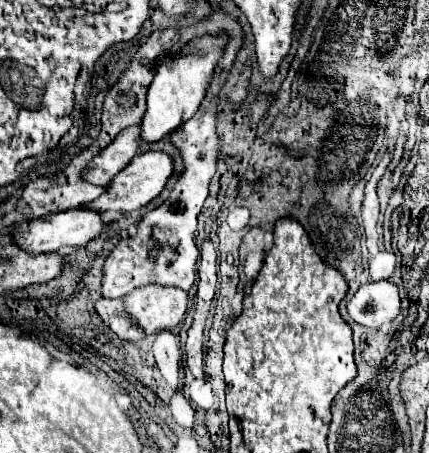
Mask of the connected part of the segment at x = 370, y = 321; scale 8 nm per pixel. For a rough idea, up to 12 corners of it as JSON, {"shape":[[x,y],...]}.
{"shape":[[364,283],[348,301],[350,317],[382,327],[400,315],[398,287]]}

